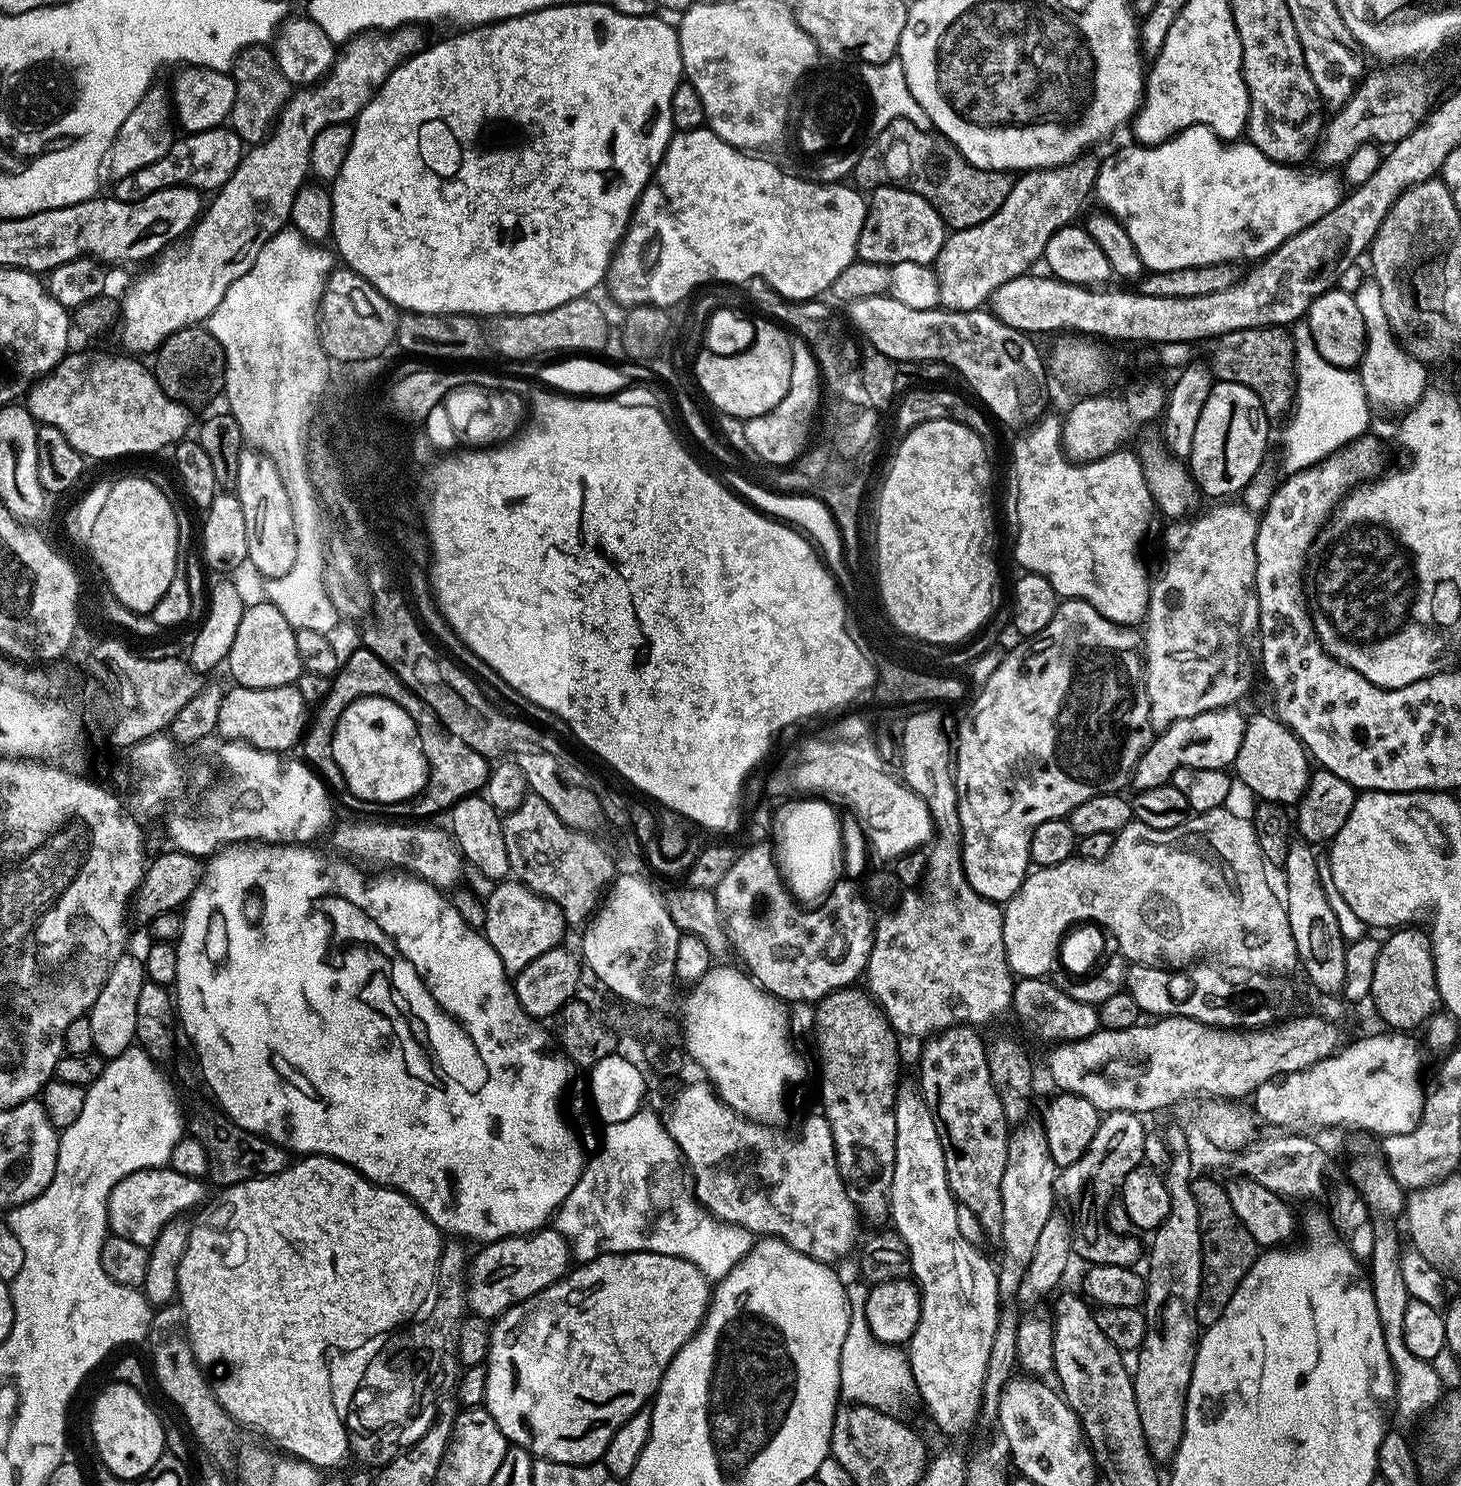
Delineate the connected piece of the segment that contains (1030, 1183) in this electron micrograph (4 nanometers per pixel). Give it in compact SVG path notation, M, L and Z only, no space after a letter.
M1036 1126L1030 1130L1026 1128L1017 1129L1008 1140L1008 1165L1006 1174L1002 1174L1002 1234L999 1241L1004 1248L1002 1252L1002 1266L997 1269L997 1280L999 1282L999 1296L1001 1301L1008 1302L1015 1299L1018 1283L1022 1282L1025 1270L1029 1268L1034 1249L1038 1244L1039 1235L1042 1234L1043 1227L1049 1222L1049 1218L1054 1215L1054 1193L1052 1183L1056 1181L1058 1171L1054 1158L1050 1158L1050 1150L1046 1142L1046 1134L1043 1127Z

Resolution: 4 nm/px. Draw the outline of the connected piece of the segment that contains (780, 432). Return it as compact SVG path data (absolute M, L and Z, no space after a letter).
M793 335L790 339L790 354L792 355L790 358L790 386L786 390L782 402L778 402L778 406L774 406L774 410L770 410L764 416L755 416L743 421L742 424L744 440L748 443L749 450L758 459L765 460L768 464L789 464L789 466L796 464L801 453L809 447L810 437L814 432L814 421L817 419L818 409L821 407L822 381L820 378L820 367L810 350L810 346L801 336Z

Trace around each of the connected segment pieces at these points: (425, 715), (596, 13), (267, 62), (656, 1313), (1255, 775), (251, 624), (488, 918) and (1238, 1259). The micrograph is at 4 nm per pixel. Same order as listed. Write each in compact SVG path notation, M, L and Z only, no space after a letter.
M426 702L416 704L416 708L407 708L406 714L414 718L418 738L424 736L424 740L428 740L426 758L432 756L432 763L428 765L428 784L419 798L404 801L399 808L394 809L391 819L396 822L403 821L405 818L424 818L420 816L447 813L460 800L477 795L487 784L490 771L489 757L478 754L478 750L470 750L470 746L466 746L462 738L454 738L454 734L450 734L446 726L442 726L442 722L432 712L432 708L426 706Z
M561 2L561 4L559 4L559 5L558 5L558 6L550 6L550 7L549 7L549 8L543 8L543 9L542 9L542 10L538 10L538 11L537 11L537 12L527 12L527 13L526 13L526 14L522 14L522 15L521 15L521 16L515 16L515 17L514 17L514 18L510 18L510 19L509 19L509 20L497 20L497 21L496 21L496 23L495 23L495 24L485 24L485 25L483 25L483 26L472 26L472 27L469 27L469 28L468 28L468 29L467 29L467 30L460 30L460 31L457 31L457 32L460 32L460 33L458 33L458 34L457 34L457 36L448 36L448 37L446 37L446 38L445 38L445 40L440 40L440 41L438 41L438 42L437 42L437 44L432 44L432 45L430 45L430 46L429 46L429 48L428 48L428 45L427 45L427 47L425 47L425 48L424 48L424 49L423 49L423 50L421 50L421 51L419 51L419 52L417 52L417 53L416 53L416 55L414 55L414 56L411 56L411 58L410 58L410 59L408 59L408 60L406 60L406 61L404 61L404 63L403 63L403 64L400 64L400 65L398 65L398 66L397 66L397 67L396 67L396 69L395 69L395 70L394 70L394 71L392 71L392 73L391 73L391 74L390 74L390 75L388 75L388 77L387 77L387 78L386 78L386 82L385 82L385 83L384 83L384 85L382 85L382 87L380 87L380 89L379 89L379 90L378 90L378 91L377 91L377 92L375 92L375 93L374 93L374 95L373 95L373 96L372 96L372 101L370 101L370 103L369 103L369 104L368 104L368 105L366 105L366 106L365 106L365 108L364 108L364 109L363 109L363 110L362 110L362 111L361 111L361 112L359 112L359 114L358 114L358 115L357 115L357 116L356 116L356 118L355 118L355 121L354 121L354 127L353 127L353 129L352 129L352 141L351 141L351 142L350 142L350 154L346 154L346 162L342 162L342 170L341 170L341 171L340 171L340 173L338 173L338 175L336 175L336 178L335 178L335 180L333 180L333 181L331 181L331 184L330 184L330 195L331 195L331 197L332 197L332 234L331 234L331 237L330 237L330 240L331 240L331 243L333 243L333 242L334 242L334 243L336 243L336 248L337 248L337 249L336 249L336 248L335 248L335 251L336 251L336 252L337 252L337 253L338 253L338 256L339 256L339 252L338 252L338 251L340 251L340 256L341 256L341 258L342 258L342 259L344 259L344 260L341 260L341 261L343 261L343 263L344 263L344 264L345 264L345 265L347 265L347 267L349 267L349 268L351 268L351 269L352 269L352 271L354 271L354 272L356 272L356 273L358 273L358 275L360 275L360 276L361 276L361 277L362 277L362 278L366 278L366 282L370 282L370 286L374 286L374 287L375 287L375 288L377 288L377 289L378 289L378 290L379 290L379 292L381 292L381 293L382 293L382 295L383 295L383 296L385 296L385 298L387 298L387 299L388 299L388 300L389 300L389 301L390 301L390 302L391 302L391 304L394 304L394 305L396 305L396 307L397 307L397 309L400 309L400 310L403 310L403 311L405 311L405 312L425 312L425 313L426 313L426 314L442 314L442 315L443 315L443 316L455 316L455 315L457 315L457 314L463 314L463 315L466 315L466 316L470 316L470 317L473 317L473 318L481 318L481 317L480 317L480 316L484 316L484 317L483 317L483 318L491 318L491 317L494 317L494 316L517 316L517 315L518 315L518 314L538 314L538 313L539 313L539 312L545 312L545 311L546 311L546 310L554 310L554 306L562 306L562 305L563 305L563 304L565 304L565 303L566 303L566 302L570 302L570 301L571 301L571 300L578 300L578 299L581 299L581 298L584 298L584 297L587 297L587 296L588 296L588 295L589 295L589 294L592 294L592 291L594 291L594 290L595 290L595 288L596 288L596 287L598 287L598 286L599 286L599 284L600 284L600 287L601 287L601 285L603 285L603 284L604 284L604 283L605 283L605 280L606 280L606 277L607 277L607 274L608 274L608 267L610 267L610 265L612 265L612 258L613 258L613 256L615 256L615 254L616 254L616 249L617 249L617 248L619 248L619 246L620 246L620 242L621 242L621 240L623 240L623 239L624 239L624 233L625 233L625 232L627 232L627 231L628 231L628 226L629 226L629 224L631 224L631 222L632 222L632 214L633 214L633 212L635 212L635 211L636 211L636 204L637 204L637 203L638 203L638 201L639 201L639 200L640 200L640 195L642 195L642 193L644 193L644 190L645 190L645 188L647 188L647 187L648 187L648 185L649 185L649 184L651 184L651 183L653 183L653 180L654 180L654 173L655 173L655 170L656 170L656 167L657 167L657 166L658 166L658 165L659 165L659 164L660 164L660 159L662 159L662 158L663 158L663 157L664 157L664 151L665 151L665 150L667 150L667 149L668 149L668 144L669 144L669 142L671 142L671 141L672 141L672 138L673 138L673 135L674 135L674 127L673 127L673 122L672 122L672 114L671 114L671 103L672 103L672 101L673 101L673 99L674 99L674 92L675 92L675 91L676 91L676 90L678 90L678 86L679 86L679 85L680 85L680 83L681 83L681 81L683 81L683 80L684 80L684 79L685 79L685 74L684 74L684 67L683 67L683 66L682 66L682 54L681 54L681 53L680 53L680 38L679 38L679 35L678 35L678 32L677 32L677 29L676 29L676 28L675 28L675 27L673 27L673 25L672 25L672 28L671 28L671 26L670 26L670 25L668 25L668 24L667 24L667 22L666 22L666 21L664 21L664 20L660 20L660 19L661 19L661 17L660 17L660 16L659 16L659 15L655 15L655 16L643 16L643 17L642 17L642 18L630 18L630 14L622 14L622 13L621 13L621 12L619 12L619 10L617 10L617 8L613 8L613 7L612 7L612 5L611 5L611 3L608 3L608 2L604 2L604 4L568 4L568 2Z
M264 46L248 48L241 52L230 75L236 81L230 127L240 135L245 145L263 144L276 121L280 119L280 111L288 105L294 92L293 85L288 83L288 79L276 65L275 55Z
M605 1252L592 1260L585 1260L579 1266L573 1267L564 1279L552 1284L536 1296L516 1304L508 1309L503 1316L492 1324L492 1341L486 1361L485 1396L483 1407L498 1422L498 1430L502 1430L509 1445L525 1448L533 1457L553 1460L559 1464L595 1464L600 1455L612 1444L616 1431L631 1418L635 1412L645 1411L646 1405L655 1397L660 1388L662 1378L670 1366L670 1362L682 1350L708 1313L708 1304L712 1299L713 1289L708 1277L690 1262L682 1258L674 1258L670 1254L654 1254L653 1252Z
M1275 715L1247 717L1234 765L1235 775L1261 801L1269 804L1295 806L1308 789L1310 757L1300 739Z
M267 602L261 604L249 603L242 614L242 622L238 622L238 634L234 634L234 646L230 646L230 654L226 661L226 669L233 676L235 683L242 688L273 688L296 684L302 675L302 667L296 641L296 629L282 618L278 606Z
M500 882L486 897L485 926L482 935L502 958L504 971L508 974L521 972L534 958L546 954L561 943L566 929L564 915L556 904L531 892L519 882Z
M1208 1174L1192 1181L1194 1202L1198 1202L1198 1222L1202 1238L1202 1282L1196 1299L1196 1322L1201 1329L1214 1326L1226 1310L1226 1302L1234 1298L1234 1290L1246 1278L1250 1266L1256 1261L1258 1245L1256 1239L1242 1226L1238 1214L1234 1212L1228 1189L1224 1184L1211 1180Z

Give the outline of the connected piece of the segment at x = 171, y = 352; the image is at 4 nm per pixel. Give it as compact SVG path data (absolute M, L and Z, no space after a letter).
M193 326L170 334L163 346L156 349L154 359L156 381L169 400L193 406L192 404L204 404L216 395L219 397L224 391L224 351L218 338L214 338L207 327Z

